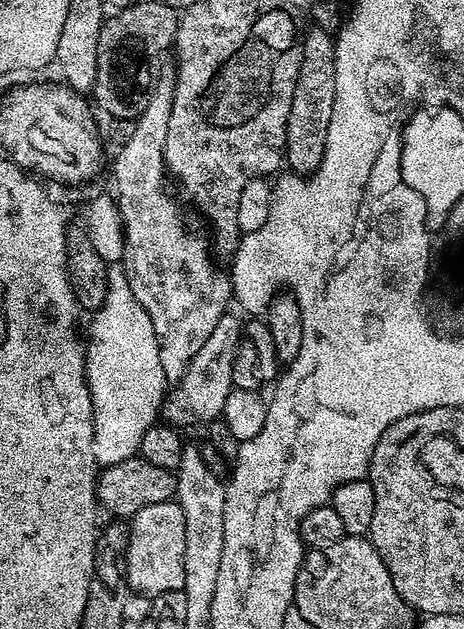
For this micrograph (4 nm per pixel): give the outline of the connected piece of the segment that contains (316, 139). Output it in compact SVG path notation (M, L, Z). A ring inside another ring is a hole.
M313 28L301 40L301 61L295 82L295 94L291 98L291 114L287 114L284 159L297 174L308 174L320 166L327 142L327 126L331 126L331 110L335 106L335 40L321 28Z

